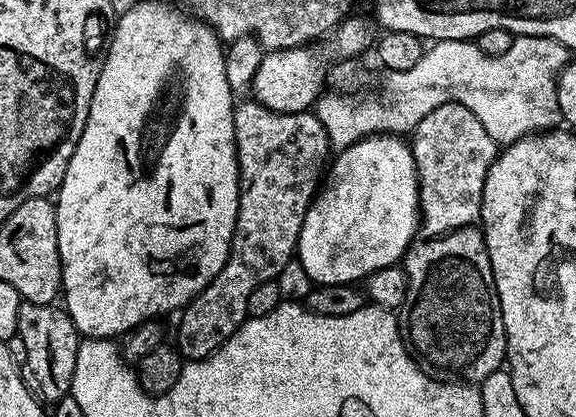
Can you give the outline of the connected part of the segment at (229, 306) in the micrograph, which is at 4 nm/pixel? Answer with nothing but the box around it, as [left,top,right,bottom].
[174,98,329,361]

